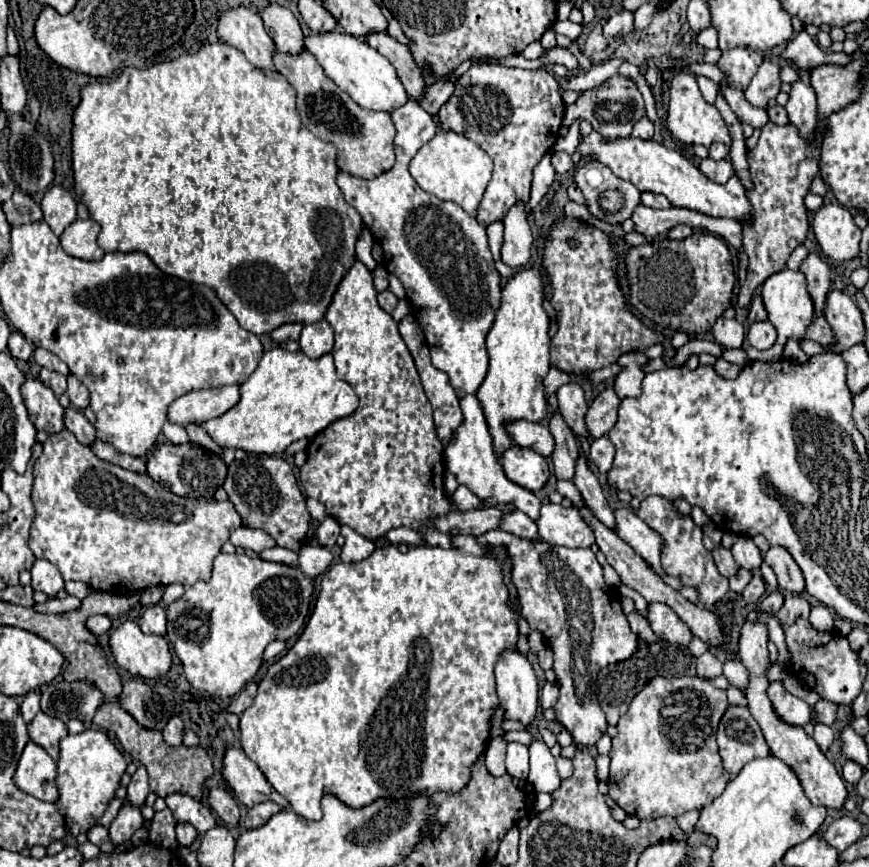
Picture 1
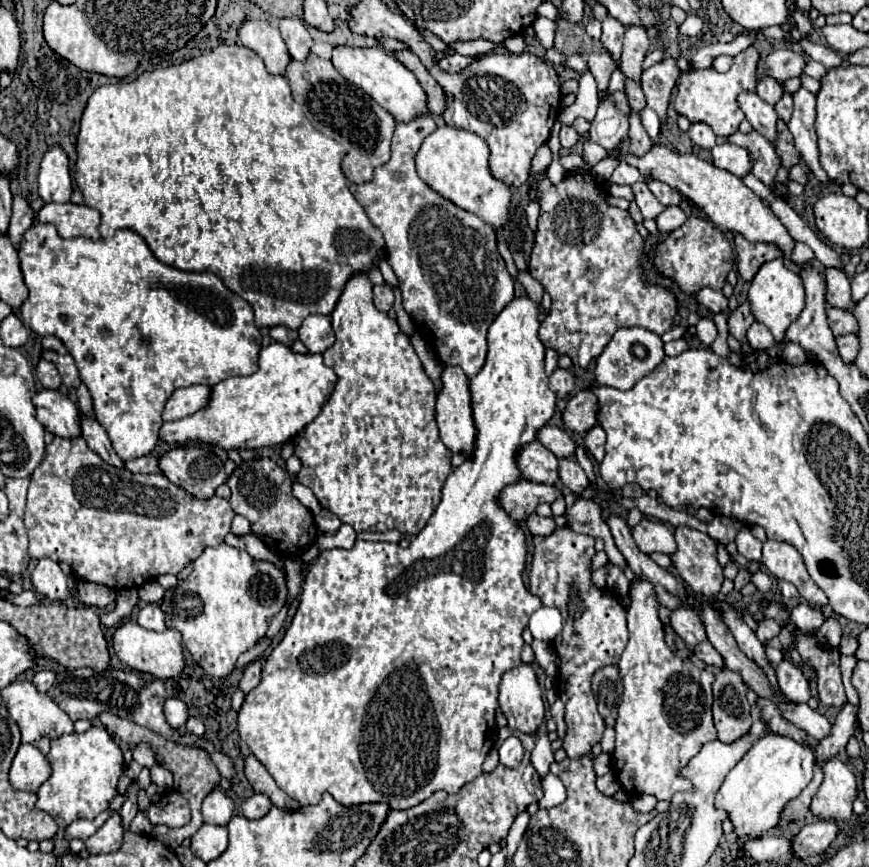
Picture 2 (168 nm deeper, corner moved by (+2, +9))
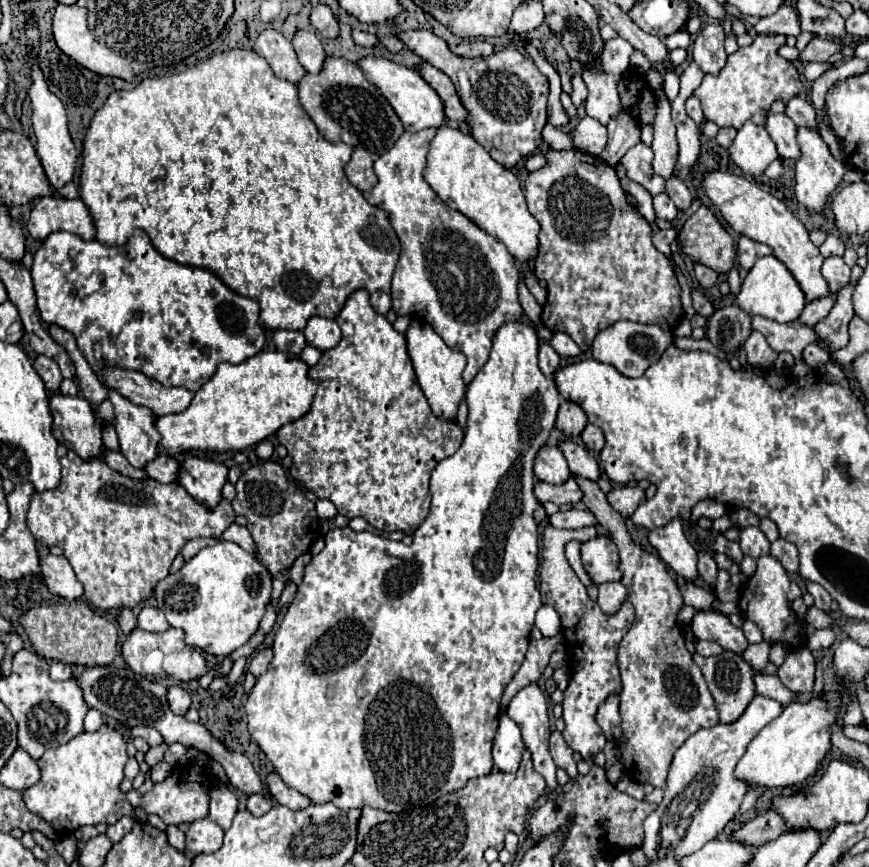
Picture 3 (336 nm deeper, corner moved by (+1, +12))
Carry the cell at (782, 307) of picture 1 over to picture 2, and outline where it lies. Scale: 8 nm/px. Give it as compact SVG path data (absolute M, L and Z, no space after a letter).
M773 259L761 265L761 269L757 271L757 275L751 281L749 293L747 293L747 301L751 305L753 317L755 321L763 323L765 327L769 327L769 331L773 333L775 341L779 343L787 331L787 327L799 317L799 313L805 307L805 289L801 283L801 277L793 271L789 271L781 259Z

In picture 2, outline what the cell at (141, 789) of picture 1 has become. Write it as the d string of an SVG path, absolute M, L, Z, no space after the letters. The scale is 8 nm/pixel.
M131 783L131 785L129 785L127 801L123 803L123 807L121 807L121 811L119 811L119 815L121 815L121 825L123 825L125 831L129 829L133 817L135 817L137 811L139 811L139 807L137 807L137 789L139 789L137 783Z

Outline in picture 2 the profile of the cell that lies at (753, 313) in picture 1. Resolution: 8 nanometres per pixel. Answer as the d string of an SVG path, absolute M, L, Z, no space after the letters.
M741 303L735 311L731 311L729 319L727 319L727 327L729 327L729 335L733 335L737 341L741 341L745 347L747 347L747 341L745 341L745 333L747 329L751 327L751 323L755 321L755 317L751 315L751 309L749 309L749 303Z

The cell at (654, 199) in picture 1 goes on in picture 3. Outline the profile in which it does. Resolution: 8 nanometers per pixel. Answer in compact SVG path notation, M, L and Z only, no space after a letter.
M670 176L666 180L666 194L670 196L670 200L680 208L680 210L688 210L690 208L690 202L692 202L692 194L690 190L686 188L686 184L676 178L676 176Z

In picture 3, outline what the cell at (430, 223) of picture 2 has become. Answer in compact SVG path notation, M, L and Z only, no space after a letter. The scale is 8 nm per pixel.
M424 128L420 132L404 132L398 138L398 142L374 162L378 184L372 190L364 192L364 196L372 206L388 212L388 220L402 248L390 286L392 310L398 316L412 316L414 320L430 324L450 348L464 352L468 358L464 370L464 382L468 384L476 376L476 372L486 364L496 330L504 322L520 320L522 316L522 306L518 302L518 290L516 290L520 274L514 264L514 258L500 240L484 232L462 212L448 208L422 178L428 146L434 134L436 128Z

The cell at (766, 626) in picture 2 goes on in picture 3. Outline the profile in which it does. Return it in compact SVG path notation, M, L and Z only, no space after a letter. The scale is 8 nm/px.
M762 640L760 644L750 644L744 650L744 658L746 662L750 662L754 670L762 670L768 664L768 652L770 652L770 642Z

